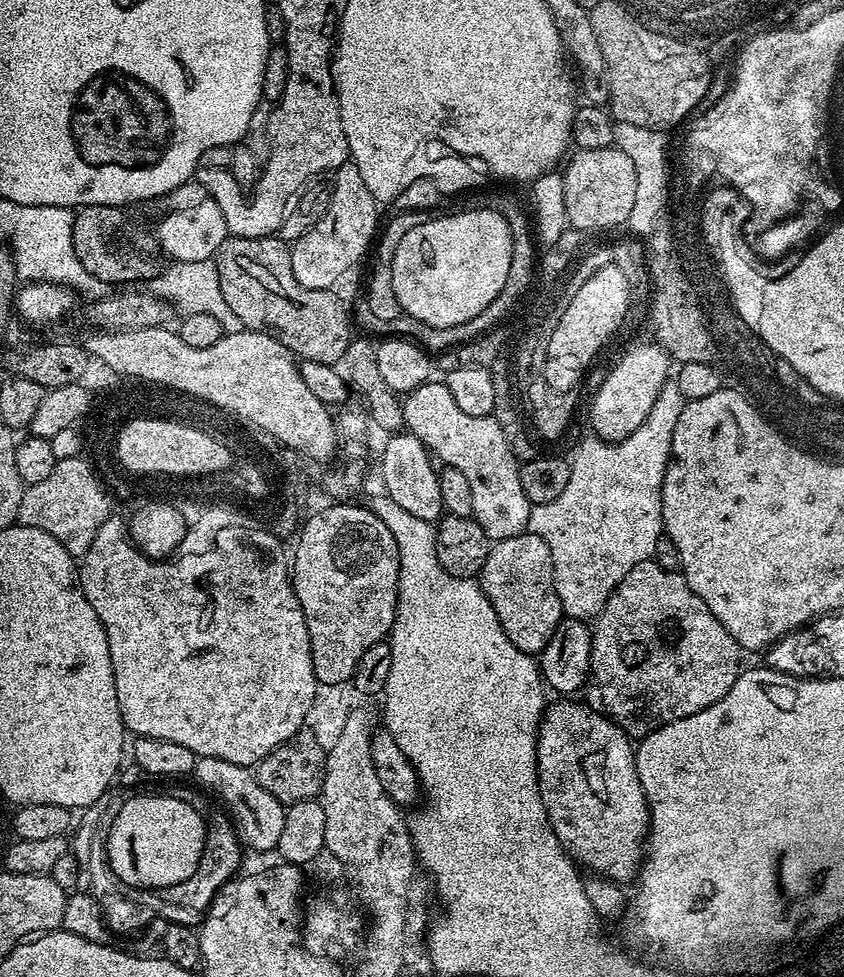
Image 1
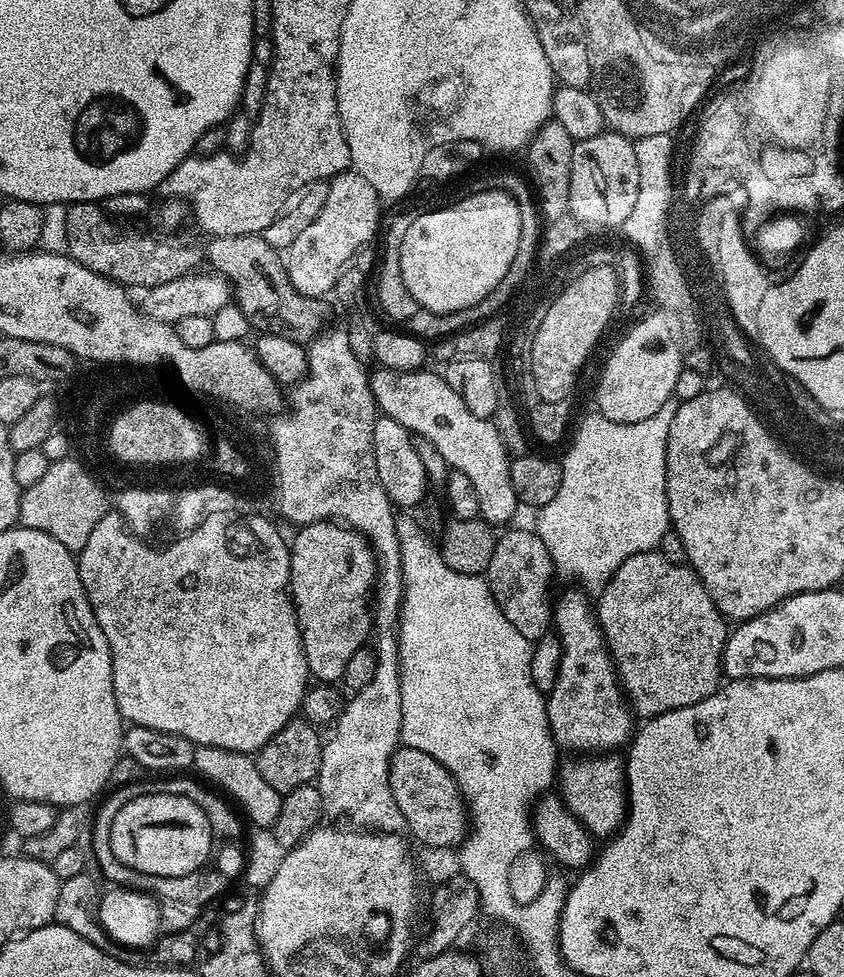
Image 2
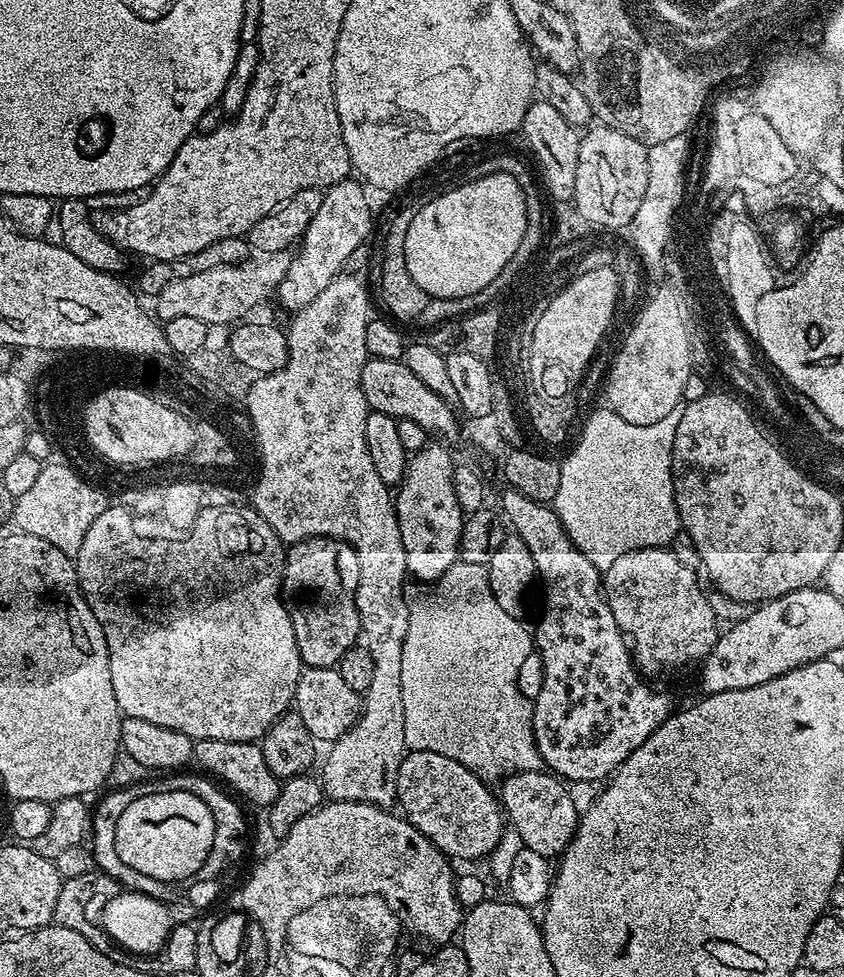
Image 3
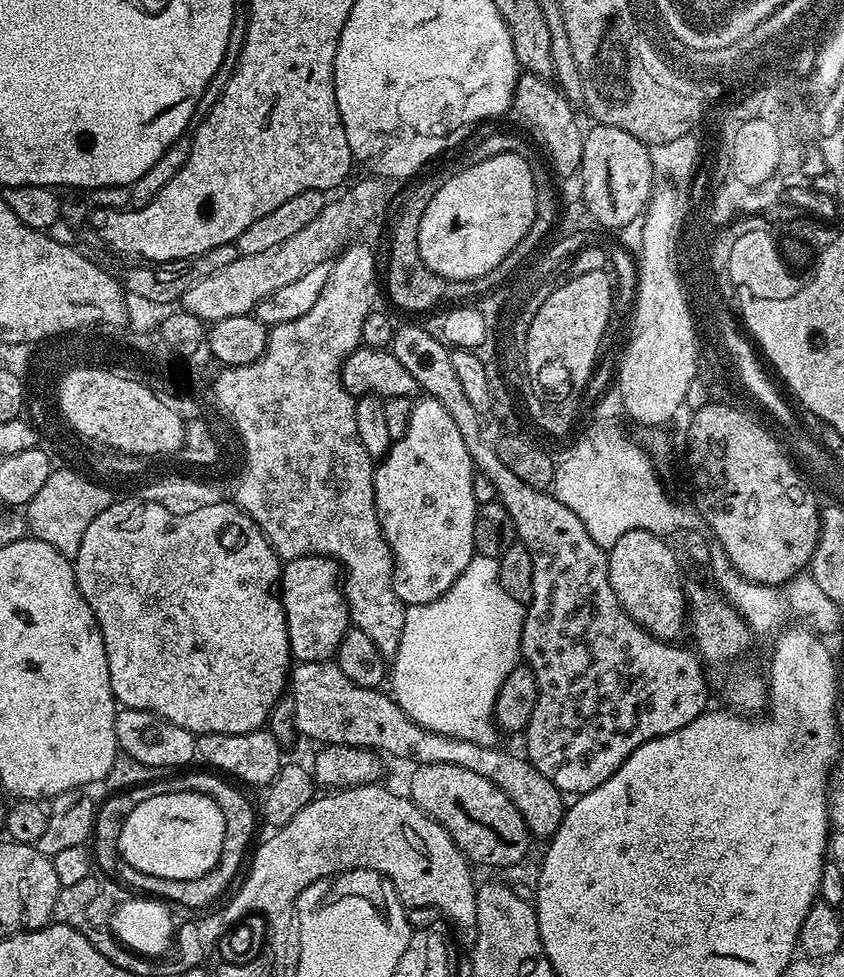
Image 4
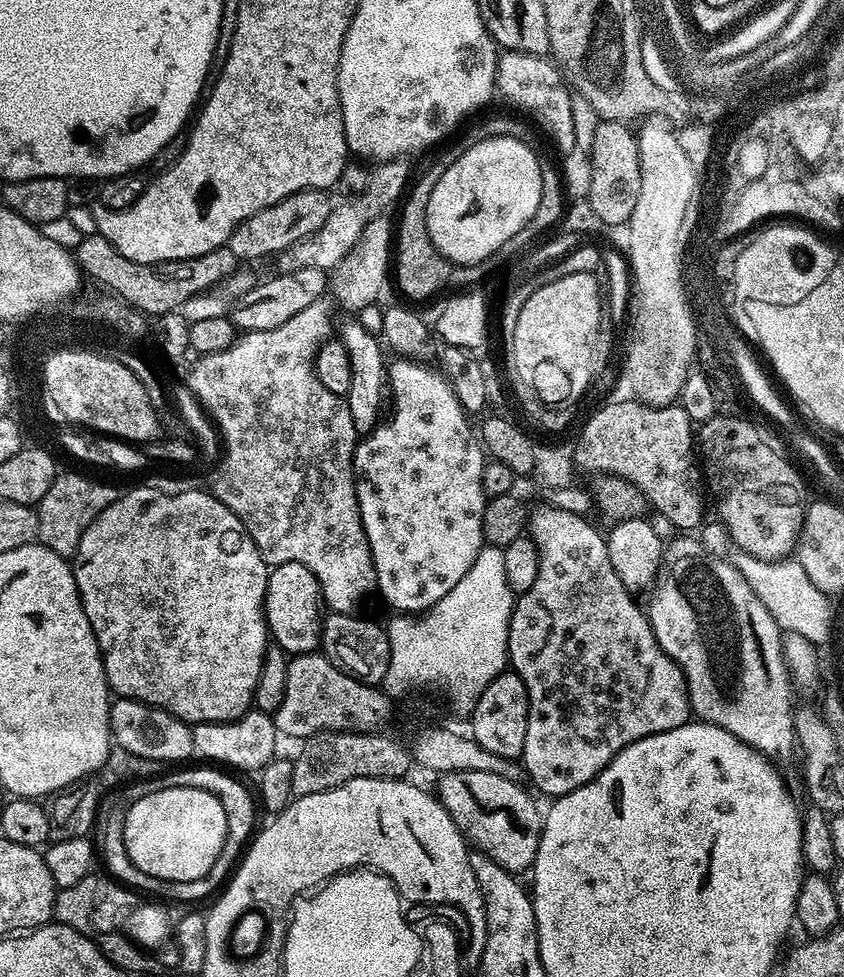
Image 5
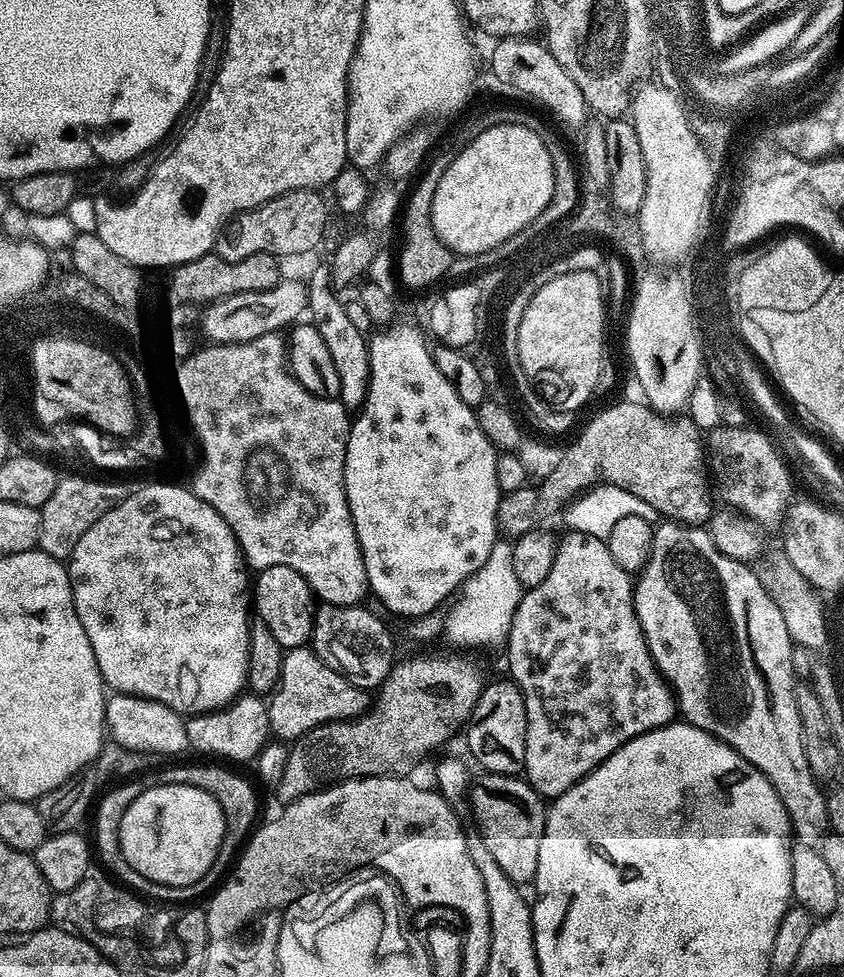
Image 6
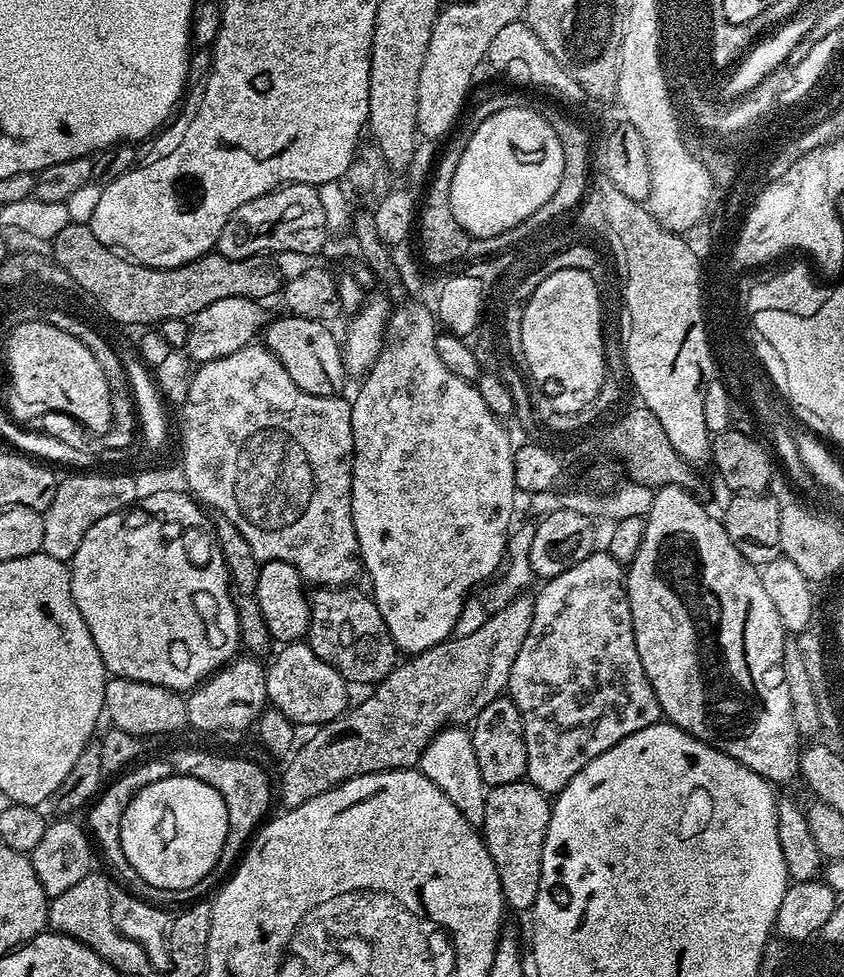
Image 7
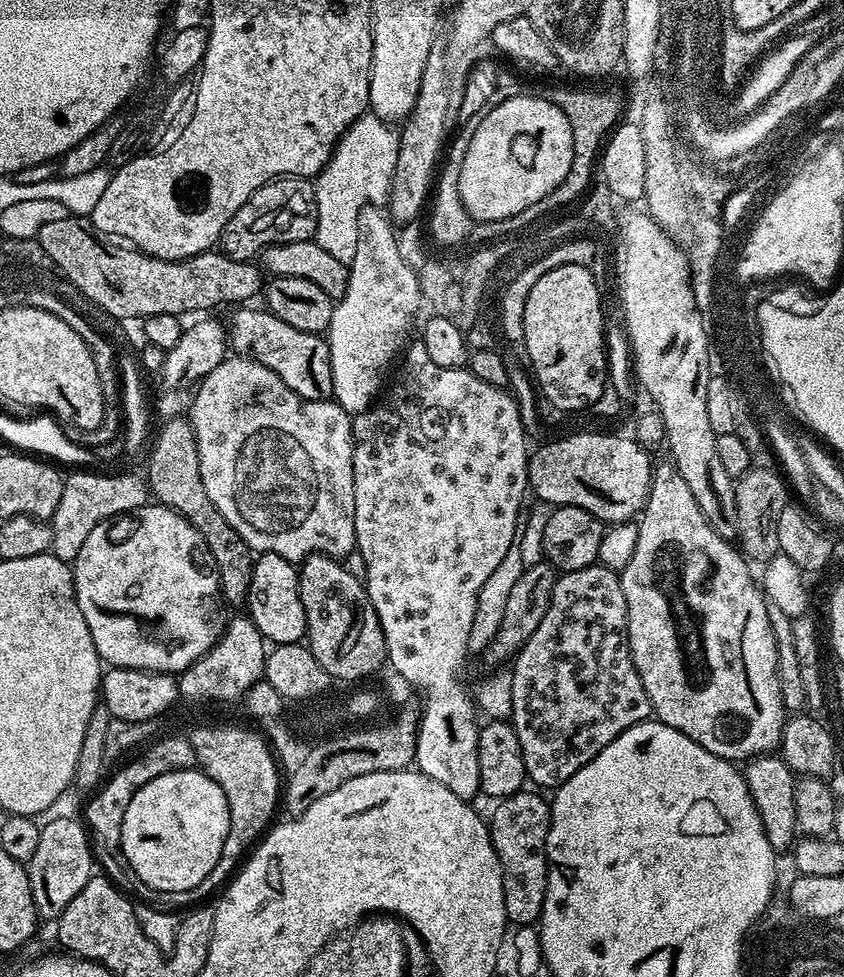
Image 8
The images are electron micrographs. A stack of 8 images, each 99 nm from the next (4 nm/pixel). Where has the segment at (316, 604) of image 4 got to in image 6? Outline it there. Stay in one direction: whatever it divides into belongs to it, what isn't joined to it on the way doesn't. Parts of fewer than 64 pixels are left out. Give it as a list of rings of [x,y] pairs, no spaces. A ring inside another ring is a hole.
[[[270,566],[255,573],[254,583],[250,588],[250,600],[254,605],[255,615],[274,633],[274,638],[285,650],[303,648],[312,639],[312,618],[314,615],[314,593],[312,587],[290,566]]]

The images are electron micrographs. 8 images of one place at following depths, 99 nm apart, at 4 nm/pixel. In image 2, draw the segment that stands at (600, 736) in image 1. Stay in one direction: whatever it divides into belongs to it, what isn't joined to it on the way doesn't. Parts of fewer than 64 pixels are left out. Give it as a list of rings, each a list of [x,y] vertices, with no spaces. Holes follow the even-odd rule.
[[[584,754],[581,760],[568,760],[558,768],[558,797],[574,818],[581,821],[593,837],[608,838],[623,824],[626,815],[626,768],[616,754]]]

